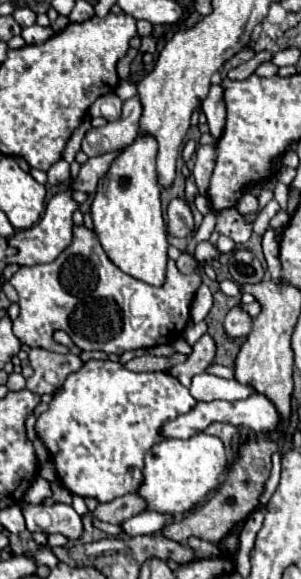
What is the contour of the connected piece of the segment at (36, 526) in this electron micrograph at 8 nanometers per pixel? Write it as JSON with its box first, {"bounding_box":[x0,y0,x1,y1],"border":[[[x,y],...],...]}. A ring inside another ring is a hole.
{"bounding_box":[20,502,82,540],"border":[[[20,502],[22,514],[26,518],[26,528],[30,532],[44,534],[64,534],[70,540],[76,540],[82,534],[82,518],[68,504],[28,504]]]}

